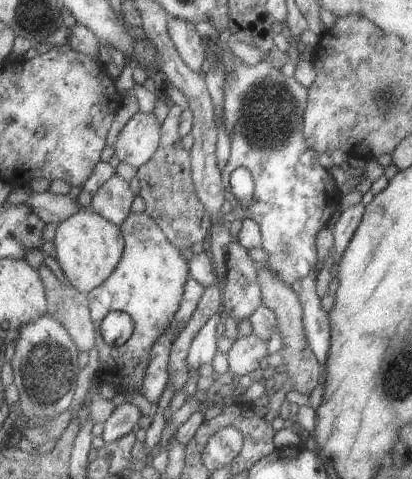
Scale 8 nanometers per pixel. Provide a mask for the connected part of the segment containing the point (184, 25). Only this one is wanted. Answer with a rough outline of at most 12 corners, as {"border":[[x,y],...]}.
{"border":[[170,16],[181,57],[202,74],[207,46],[196,23]]}

